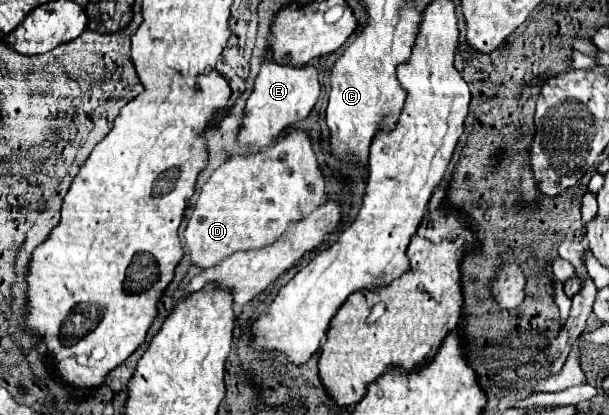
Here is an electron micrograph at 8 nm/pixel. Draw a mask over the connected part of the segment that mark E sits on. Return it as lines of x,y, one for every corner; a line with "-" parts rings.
264,59
260,73
254,83
254,91
246,101
244,117
240,125
240,133
236,143
246,149
264,149
268,147
278,135
282,135
294,123
306,119
314,109
320,95
318,83
318,69
312,65
304,65
300,69
292,69
288,65
276,65

